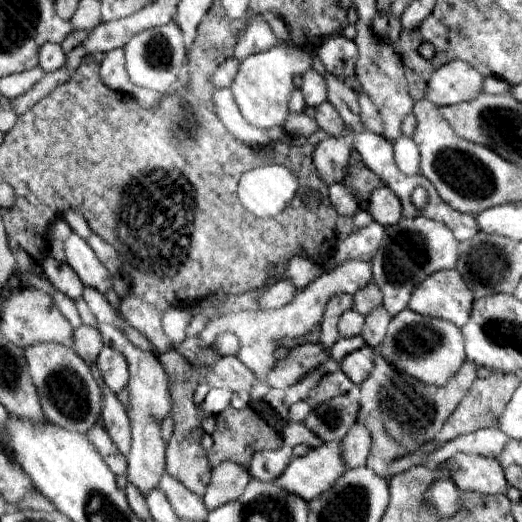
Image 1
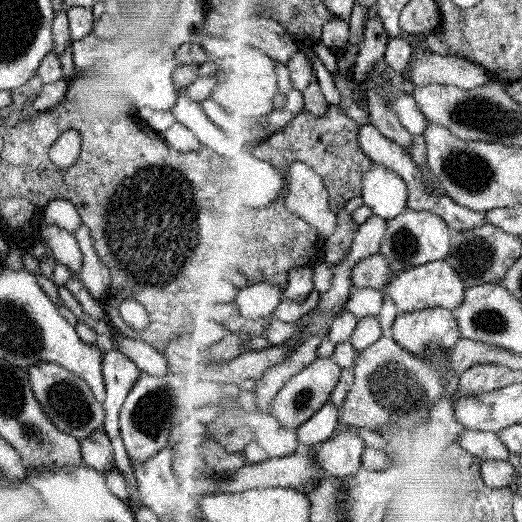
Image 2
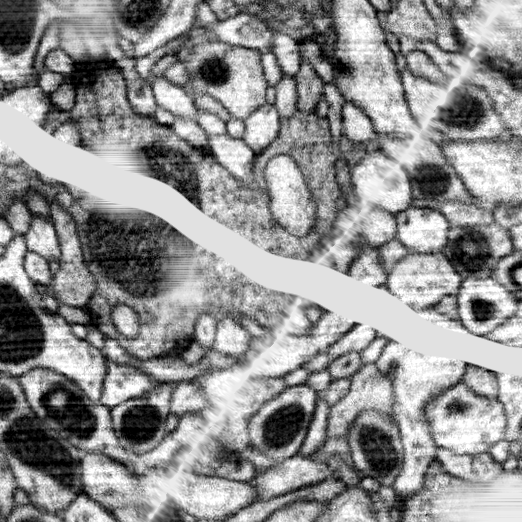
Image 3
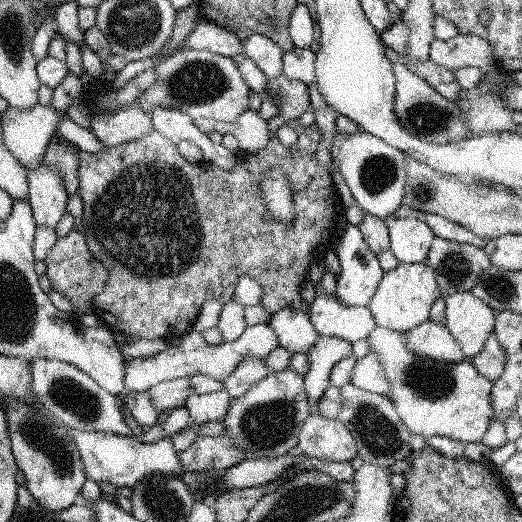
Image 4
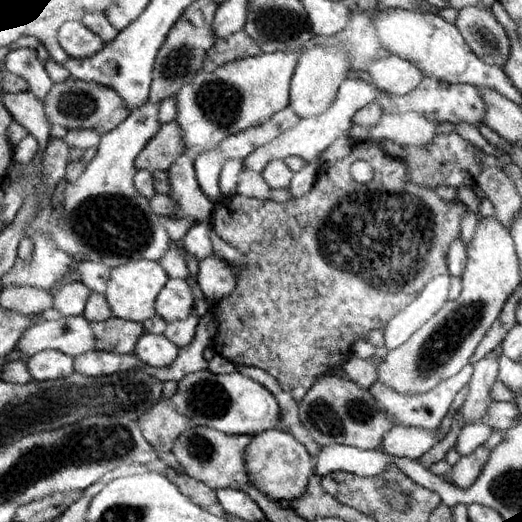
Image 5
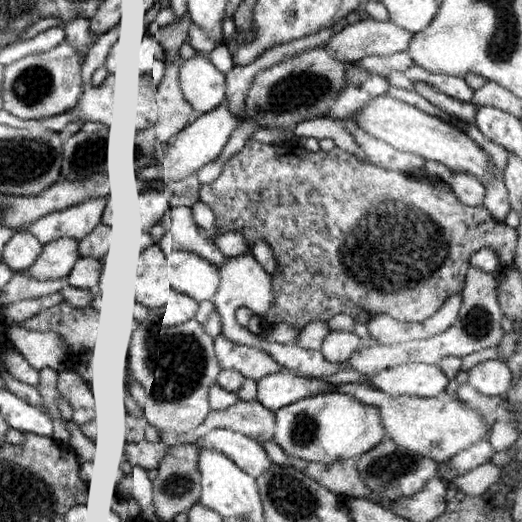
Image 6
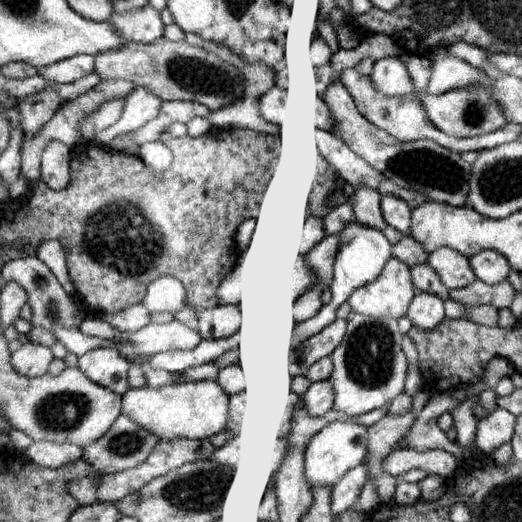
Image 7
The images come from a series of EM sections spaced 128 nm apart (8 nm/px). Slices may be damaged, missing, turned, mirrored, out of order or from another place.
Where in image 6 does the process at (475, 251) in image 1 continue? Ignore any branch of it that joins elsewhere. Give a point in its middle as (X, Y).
(97, 242)

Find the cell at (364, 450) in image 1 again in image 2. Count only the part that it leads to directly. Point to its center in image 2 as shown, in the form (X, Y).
(341, 457)

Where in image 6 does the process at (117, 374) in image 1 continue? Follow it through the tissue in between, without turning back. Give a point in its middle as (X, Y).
(188, 274)

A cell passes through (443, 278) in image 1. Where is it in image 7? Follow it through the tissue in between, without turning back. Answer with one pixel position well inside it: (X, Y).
(393, 294)

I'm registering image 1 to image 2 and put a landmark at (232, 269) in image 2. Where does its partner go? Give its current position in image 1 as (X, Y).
(234, 277)

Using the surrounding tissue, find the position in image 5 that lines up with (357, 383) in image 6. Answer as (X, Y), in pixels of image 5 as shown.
(289, 125)

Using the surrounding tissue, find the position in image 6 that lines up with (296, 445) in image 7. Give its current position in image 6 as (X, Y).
(250, 456)

